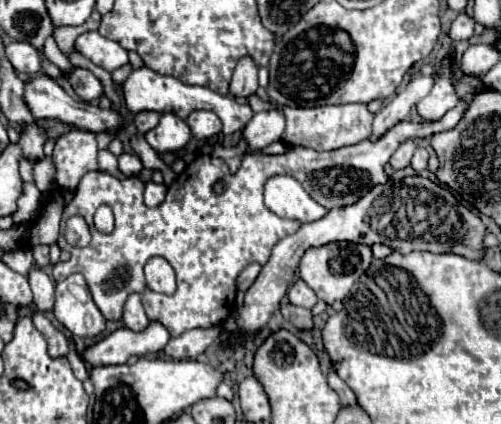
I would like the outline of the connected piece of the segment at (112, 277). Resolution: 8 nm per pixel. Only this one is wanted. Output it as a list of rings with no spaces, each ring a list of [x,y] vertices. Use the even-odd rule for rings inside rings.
[[[459,101],[451,113],[445,113],[445,117],[435,123],[415,125],[401,121],[375,141],[365,139],[357,145],[333,151],[313,151],[305,147],[287,147],[283,155],[247,151],[235,175],[229,173],[223,159],[199,155],[169,185],[165,201],[153,209],[143,203],[143,181],[139,177],[127,177],[121,181],[103,171],[89,171],[79,181],[73,201],[63,211],[57,243],[61,249],[71,253],[71,259],[67,263],[57,263],[53,267],[53,277],[55,281],[61,281],[73,273],[81,273],[91,289],[97,309],[109,321],[121,321],[127,297],[131,293],[139,293],[149,321],[161,323],[171,337],[179,337],[189,329],[209,329],[221,325],[233,311],[237,293],[235,281],[239,273],[255,261],[265,265],[275,243],[295,233],[301,225],[299,221],[281,219],[265,207],[263,187],[269,177],[295,177],[303,189],[327,209],[349,207],[375,185],[389,181],[383,167],[403,141],[453,129],[465,107],[467,101]],[[215,181],[225,181],[225,191],[221,195],[213,193]],[[103,203],[109,205],[115,215],[115,229],[109,235],[99,233],[93,225],[93,213]],[[73,215],[83,217],[91,229],[91,243],[87,247],[71,247],[63,237],[65,221]],[[151,257],[167,259],[177,271],[177,291],[173,295],[155,293],[147,287],[143,267]]]

